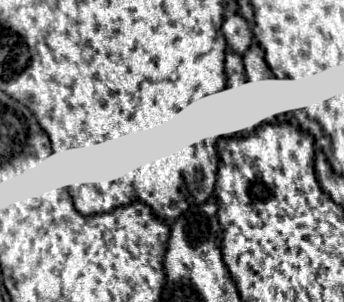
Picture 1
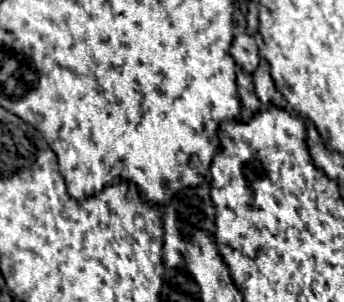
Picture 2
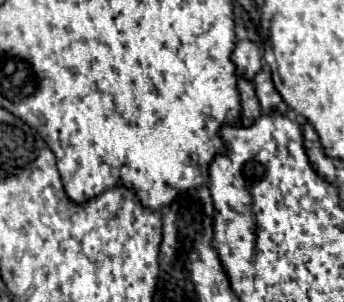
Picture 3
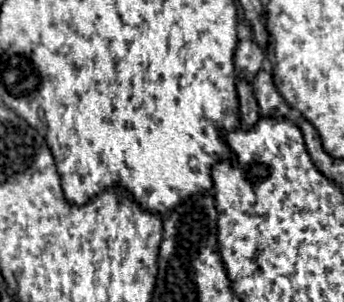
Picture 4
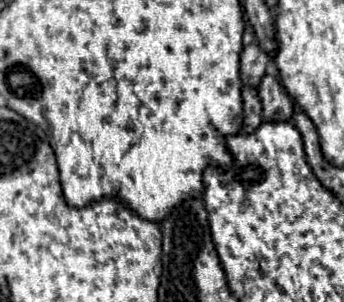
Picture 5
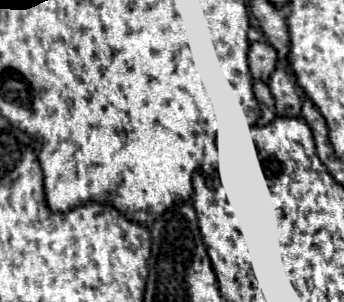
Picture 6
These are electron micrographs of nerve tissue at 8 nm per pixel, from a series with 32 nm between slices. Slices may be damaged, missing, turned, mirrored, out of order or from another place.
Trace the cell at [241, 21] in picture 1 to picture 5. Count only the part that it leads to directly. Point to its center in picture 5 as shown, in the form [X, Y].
[254, 63]

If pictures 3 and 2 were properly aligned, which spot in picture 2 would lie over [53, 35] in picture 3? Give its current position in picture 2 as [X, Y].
[56, 34]

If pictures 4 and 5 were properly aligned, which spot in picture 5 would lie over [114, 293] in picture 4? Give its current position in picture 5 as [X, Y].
[120, 293]

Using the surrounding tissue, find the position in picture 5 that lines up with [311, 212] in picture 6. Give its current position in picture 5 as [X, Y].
[295, 218]

